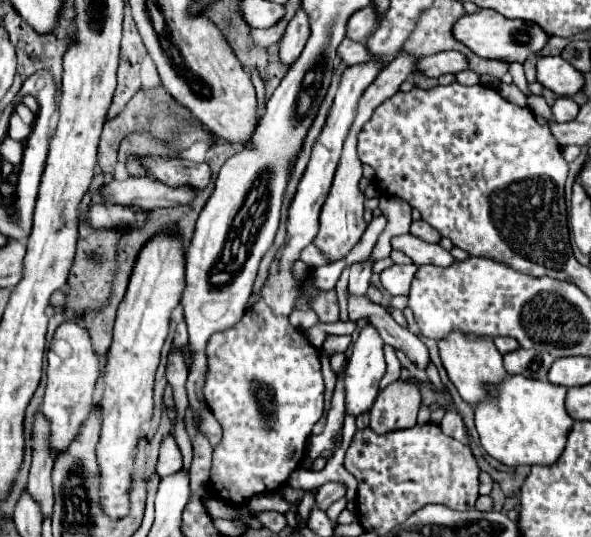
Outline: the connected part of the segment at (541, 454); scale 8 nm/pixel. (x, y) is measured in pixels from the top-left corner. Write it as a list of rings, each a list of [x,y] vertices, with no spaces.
[[[507,377],[501,385],[491,387],[491,399],[475,407],[475,427],[481,439],[481,447],[497,461],[509,467],[517,465],[553,465],[561,455],[567,435],[573,427],[573,419],[565,409],[565,387],[551,385],[549,381],[535,381],[527,377]]]

